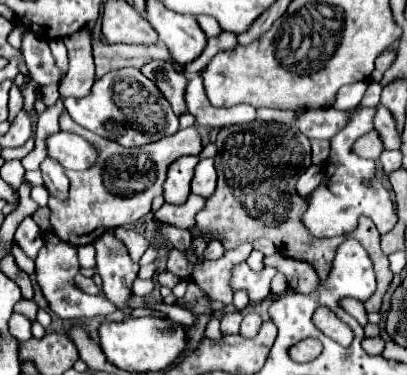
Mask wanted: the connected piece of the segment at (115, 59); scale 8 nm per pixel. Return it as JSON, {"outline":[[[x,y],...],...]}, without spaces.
{"outline":[[[92,40],[94,48],[94,64],[96,64],[96,78],[100,78],[106,72],[112,72],[116,68],[140,68],[142,64],[150,62],[152,58],[164,58],[170,60],[170,54],[164,44],[102,44],[98,40]]]}

